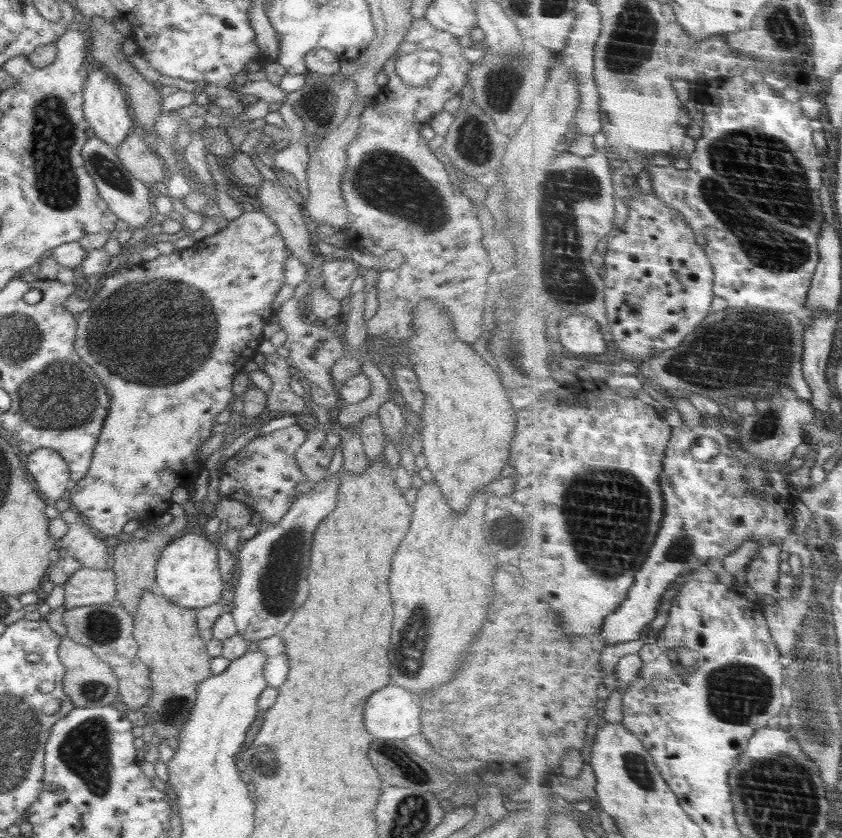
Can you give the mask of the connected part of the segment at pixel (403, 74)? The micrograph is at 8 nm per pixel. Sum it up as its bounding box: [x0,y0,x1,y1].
[394,50,441,87]

